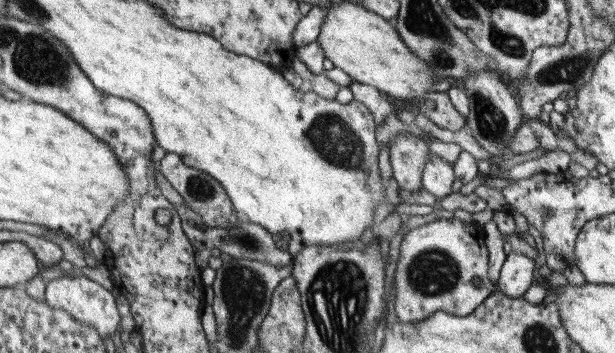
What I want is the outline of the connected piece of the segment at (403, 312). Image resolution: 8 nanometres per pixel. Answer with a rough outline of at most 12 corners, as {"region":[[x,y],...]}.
{"region":[[474,223],[408,231],[396,263],[400,323],[466,317],[498,285]]}

